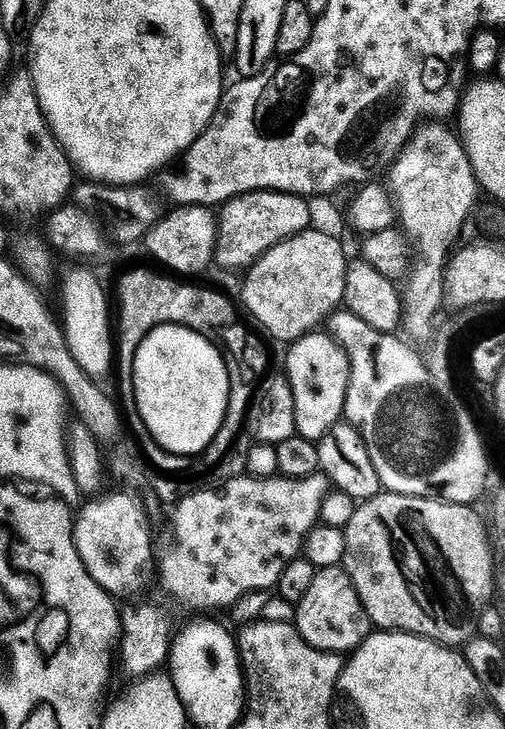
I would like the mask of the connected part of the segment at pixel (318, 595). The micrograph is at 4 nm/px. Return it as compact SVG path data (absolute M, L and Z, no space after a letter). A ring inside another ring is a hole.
M342 566L319 569L306 598L302 598L302 602L295 605L294 612L294 623L300 631L300 637L319 652L351 654L374 631L372 619L368 617L358 598L358 590L354 590L354 582Z

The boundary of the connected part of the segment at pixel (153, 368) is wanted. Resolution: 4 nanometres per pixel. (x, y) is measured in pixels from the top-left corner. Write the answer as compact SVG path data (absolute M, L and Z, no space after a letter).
M173 324L156 328L136 352L132 362L132 385L140 417L148 427L148 433L165 452L177 458L196 458L207 452L210 442L224 424L230 398L230 378L222 354L206 337Z

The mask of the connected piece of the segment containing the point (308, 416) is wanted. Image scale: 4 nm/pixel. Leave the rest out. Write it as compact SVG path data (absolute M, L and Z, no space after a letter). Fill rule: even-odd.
M317 330L291 345L286 375L294 394L296 431L307 440L319 441L334 425L341 423L350 382L350 362L331 335Z

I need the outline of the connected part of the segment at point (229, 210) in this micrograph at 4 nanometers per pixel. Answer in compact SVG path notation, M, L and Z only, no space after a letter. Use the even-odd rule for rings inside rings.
M247 192L244 196L235 196L218 212L215 267L247 270L274 246L299 232L309 231L311 222L305 197L291 196L288 192Z

